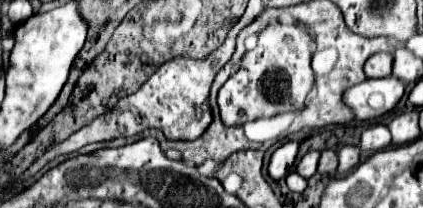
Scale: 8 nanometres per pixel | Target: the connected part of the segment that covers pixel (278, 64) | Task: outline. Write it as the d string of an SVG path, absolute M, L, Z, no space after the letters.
M271 23L259 33L257 47L247 51L241 67L219 89L219 109L225 125L243 125L259 117L273 117L277 113L297 111L309 95L315 75L311 71L311 33L299 25Z

